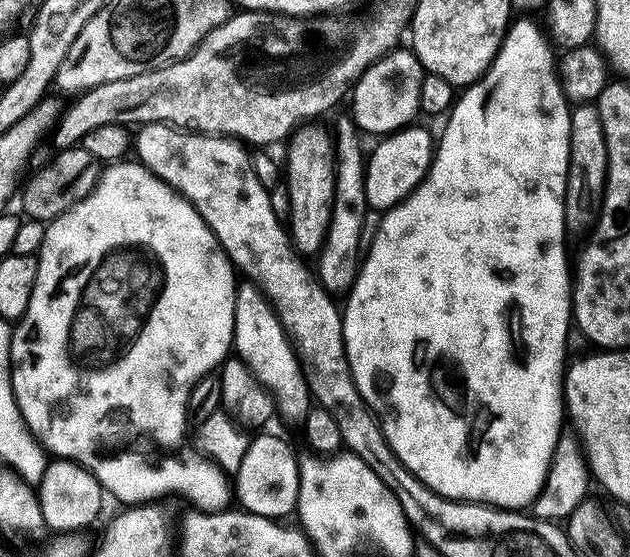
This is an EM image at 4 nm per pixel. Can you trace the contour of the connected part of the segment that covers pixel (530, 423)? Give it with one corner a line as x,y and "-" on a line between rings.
521,18
512,23
505,31
505,38
501,46
497,49
497,54
493,57
492,64
485,70
485,75
477,79
472,86
464,87
460,91
459,97
454,101
452,110
447,115
449,123
445,126
445,131
439,134
439,141
435,146
435,157
429,173
424,180
417,185
416,190
401,202
400,205
391,210
384,211
381,227
377,230
377,235
373,238
373,243
368,243
367,253
359,266
359,275
354,288
350,293
351,302
349,308
345,308
341,323
343,324
343,336
345,337
345,351
347,360
351,368
351,376
359,388
361,398
369,406
370,410
377,415
378,422
381,423
381,430
385,438
391,444
395,456
399,456
402,462
419,481
436,494
441,494
445,498
452,498
459,502
479,502
498,508
525,508
536,498
537,493
543,488
545,477
549,471
549,465
555,452
555,444
560,440
564,423
567,418
567,411
563,401
563,375
567,369
567,357
565,358
565,341
569,338
569,326
571,330
571,319
573,316
573,284
571,281
571,258
565,255
565,189
567,188
567,176
569,175
569,141
571,140
571,103
565,96
565,88
562,79
559,77
559,62
553,59
553,50
549,47
550,39
536,26
529,18

